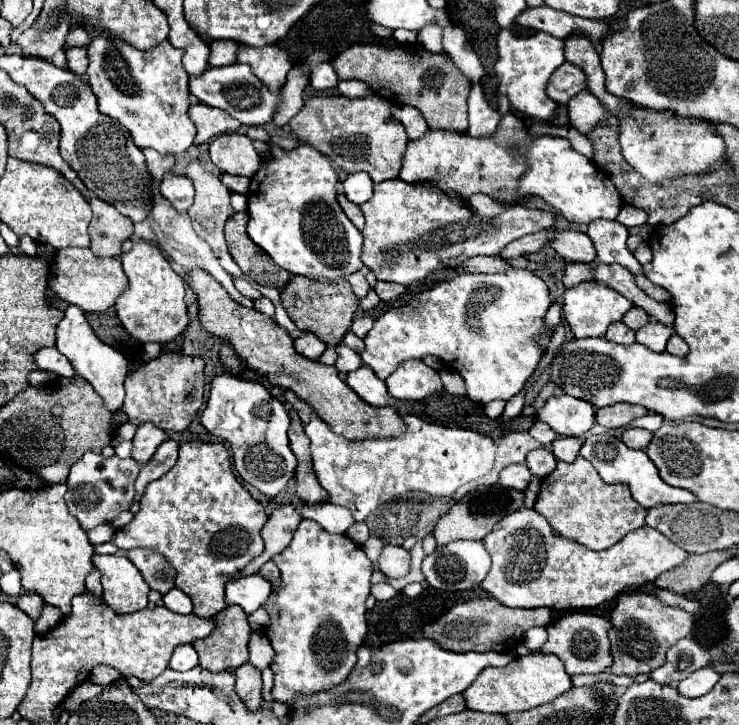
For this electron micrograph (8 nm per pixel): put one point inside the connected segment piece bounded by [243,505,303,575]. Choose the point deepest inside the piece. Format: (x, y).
(277, 533)

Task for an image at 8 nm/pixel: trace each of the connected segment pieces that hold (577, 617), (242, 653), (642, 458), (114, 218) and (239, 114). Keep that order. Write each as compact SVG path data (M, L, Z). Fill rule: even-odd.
M569 613L569 615L561 617L559 621L553 621L553 623L547 625L549 639L541 647L541 653L557 655L563 661L569 675L601 673L601 671L609 669L611 663L613 663L611 643L609 643L609 637L607 637L611 627L613 627L611 621L605 619L605 617L591 615L591 613Z
M231 605L215 615L215 631L193 643L199 653L199 665L209 671L233 671L249 659L247 643L251 627L241 607Z
M591 435L591 437L583 443L579 455L581 455L583 459L587 459L587 461L597 469L597 473L601 475L601 479L603 479L605 483L625 483L625 485L629 485L633 499L635 499L641 507L645 507L645 509L651 509L651 507L657 507L657 505L665 505L665 503L693 503L693 501L695 501L695 497L693 497L689 491L671 487L671 485L667 485L665 481L661 481L657 467L655 467L653 461L645 455L645 451L629 449L629 447L625 447L625 445L623 445L617 437L613 437L613 435Z
M93 197L91 199L93 219L89 225L91 251L97 257L117 257L121 255L121 243L133 235L133 223L129 217L121 215L113 205Z
M227 65L203 71L199 77L189 77L189 91L205 105L219 107L247 127L261 127L269 123L283 101L283 89L271 91L249 69L249 65Z

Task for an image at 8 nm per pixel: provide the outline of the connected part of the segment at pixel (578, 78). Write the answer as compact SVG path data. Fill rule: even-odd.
M563 63L561 67L557 67L547 83L547 95L558 104L567 104L582 90L585 90L585 73L571 63Z

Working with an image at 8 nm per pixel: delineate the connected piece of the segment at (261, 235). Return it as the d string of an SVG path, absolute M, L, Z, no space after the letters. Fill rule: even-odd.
M271 145L273 157L251 179L249 237L285 271L307 279L347 279L363 267L363 235L337 203L337 173L331 161L309 145L283 151Z

